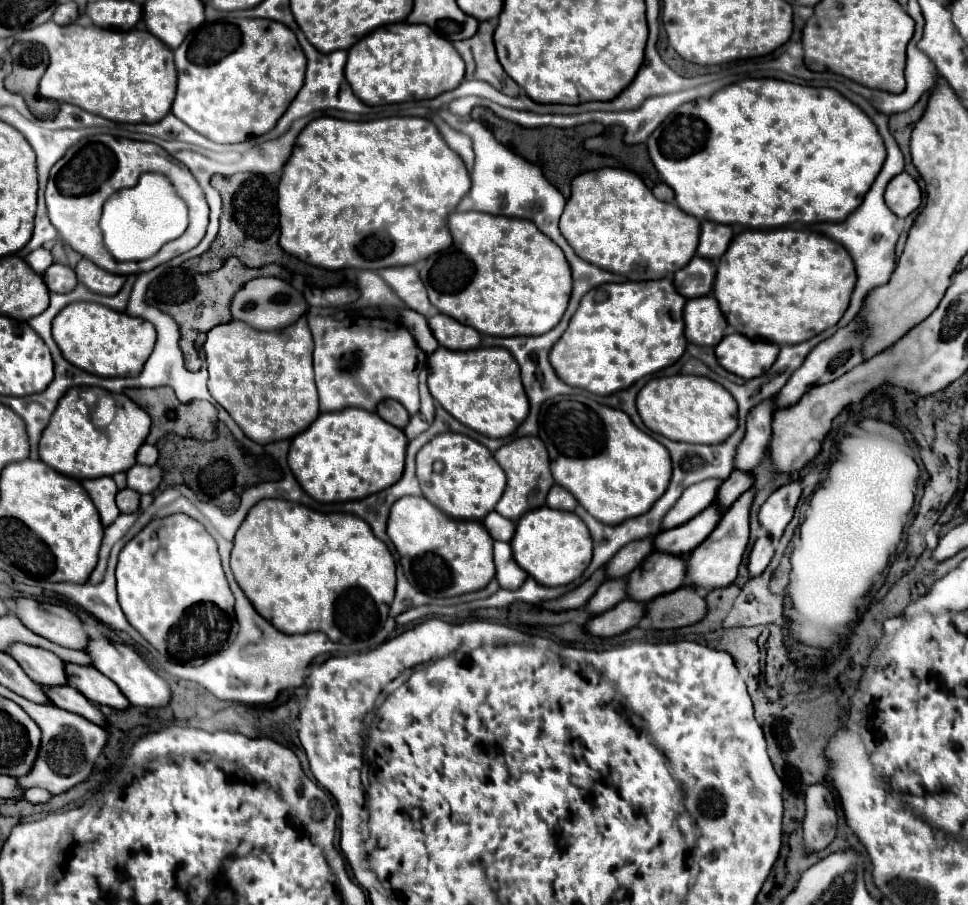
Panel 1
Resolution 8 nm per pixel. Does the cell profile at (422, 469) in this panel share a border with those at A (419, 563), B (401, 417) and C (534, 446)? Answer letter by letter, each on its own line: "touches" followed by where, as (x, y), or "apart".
A: touches (445, 513)
B: apart
C: touches (505, 477)

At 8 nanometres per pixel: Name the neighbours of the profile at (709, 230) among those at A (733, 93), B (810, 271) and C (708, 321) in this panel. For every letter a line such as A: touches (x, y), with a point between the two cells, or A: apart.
A: touches (718, 222)
B: touches (725, 250)
C: apart

